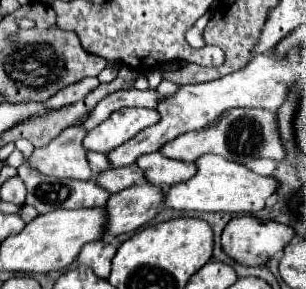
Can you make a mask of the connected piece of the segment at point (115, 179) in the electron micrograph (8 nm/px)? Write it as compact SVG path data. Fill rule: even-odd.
M137 165L107 169L107 171L101 171L95 179L95 183L109 193L117 193L117 191L127 189L133 183L141 183L141 181L143 181L143 171Z

